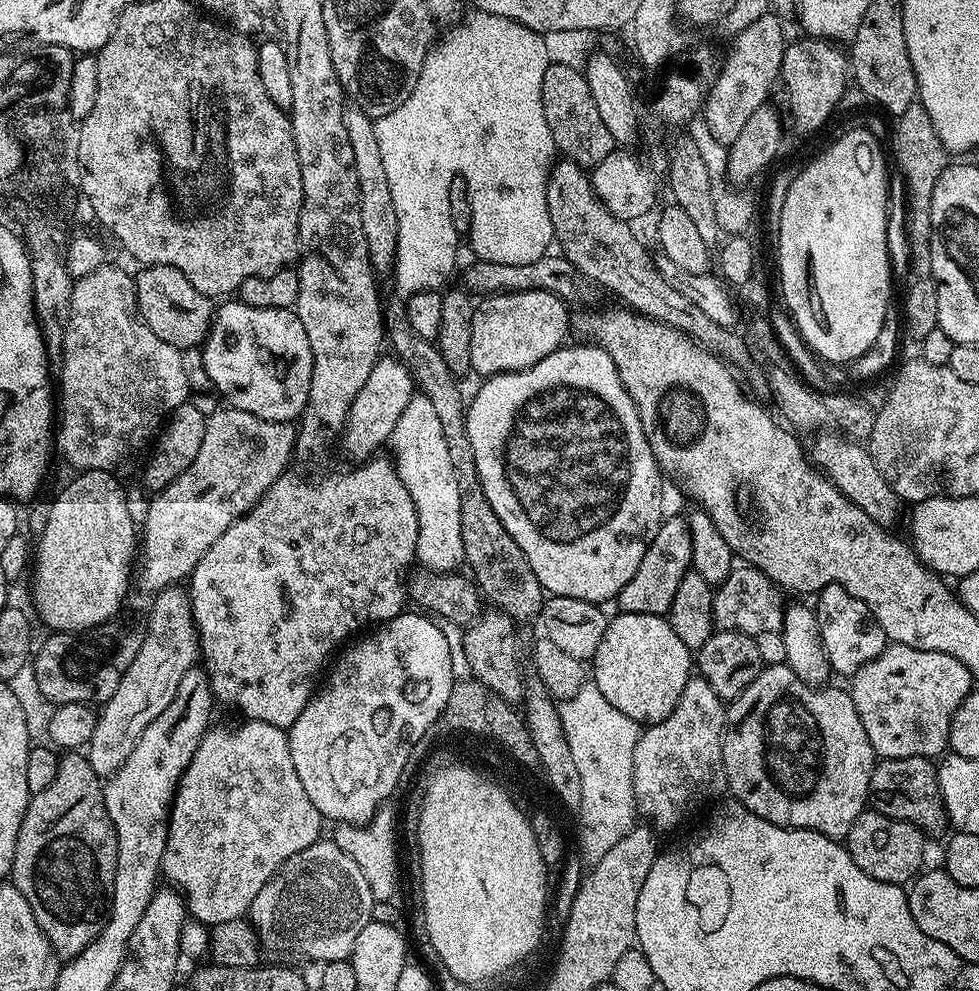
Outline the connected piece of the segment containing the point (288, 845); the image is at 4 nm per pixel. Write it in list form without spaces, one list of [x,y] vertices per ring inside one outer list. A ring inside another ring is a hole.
[[[244,720],[240,722],[237,728],[216,728],[216,726],[212,726],[205,732],[202,742],[198,742],[198,750],[194,750],[194,758],[190,758],[190,766],[186,766],[186,770],[180,779],[180,785],[176,788],[176,797],[172,799],[172,811],[168,814],[167,823],[168,837],[166,838],[164,853],[161,856],[160,871],[163,879],[169,885],[175,886],[180,895],[184,897],[184,907],[191,919],[193,916],[198,923],[205,924],[205,926],[238,920],[251,909],[254,898],[258,898],[258,890],[262,890],[262,886],[266,886],[266,882],[270,882],[272,875],[286,861],[294,858],[294,854],[298,854],[298,850],[306,850],[306,846],[310,846],[321,839],[320,824],[322,825],[321,814],[314,806],[314,802],[310,802],[310,798],[306,795],[302,781],[298,778],[298,770],[294,770],[294,758],[290,758],[290,742],[285,729],[270,726],[270,722],[258,722],[257,720]],[[191,824],[196,828],[204,828],[204,873],[201,874],[200,880],[194,881],[193,884],[188,881],[188,876],[195,874],[195,866],[192,864],[184,865],[183,854],[176,852],[176,839],[180,836],[180,828],[188,828]]]

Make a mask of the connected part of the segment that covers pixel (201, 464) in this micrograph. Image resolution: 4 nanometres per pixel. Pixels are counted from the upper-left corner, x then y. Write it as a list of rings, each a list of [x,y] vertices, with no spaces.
[[[220,406],[216,412],[210,414],[204,422],[204,437],[202,438],[202,447],[198,450],[198,458],[194,458],[194,462],[190,462],[190,466],[186,466],[186,470],[182,470],[182,474],[178,474],[178,478],[174,478],[174,482],[167,484],[165,488],[159,489],[155,493],[156,496],[148,504],[148,513],[144,516],[144,524],[142,520],[142,527],[138,532],[138,559],[134,564],[134,584],[141,588],[144,592],[155,594],[161,592],[163,588],[170,588],[179,585],[181,582],[187,581],[191,576],[194,566],[198,564],[202,558],[202,554],[206,554],[206,550],[210,550],[210,546],[214,546],[214,542],[218,542],[218,538],[222,538],[222,534],[226,534],[226,530],[238,518],[242,518],[250,511],[259,500],[264,497],[266,490],[270,490],[270,486],[274,486],[274,482],[284,472],[289,471],[288,464],[294,460],[294,453],[296,452],[296,437],[298,435],[298,428],[292,422],[270,422],[258,418],[254,414],[250,414],[246,410],[238,410],[231,406]]]

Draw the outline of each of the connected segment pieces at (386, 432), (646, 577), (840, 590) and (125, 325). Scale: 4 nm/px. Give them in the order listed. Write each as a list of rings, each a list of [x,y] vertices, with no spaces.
[[[384,354],[377,360],[374,370],[370,370],[370,378],[366,378],[366,386],[358,390],[358,398],[348,411],[342,433],[344,452],[349,456],[349,461],[363,462],[371,459],[383,443],[391,439],[394,426],[398,418],[402,418],[402,410],[410,406],[414,395],[414,379],[407,365],[397,360],[395,355]]]
[[[672,516],[663,521],[648,544],[646,554],[642,554],[642,562],[638,562],[638,570],[634,570],[634,578],[622,586],[616,595],[615,607],[620,612],[630,614],[654,614],[664,616],[670,610],[670,602],[674,602],[674,593],[678,591],[678,582],[690,571],[692,566],[692,543],[687,519]]]
[[[841,584],[826,586],[815,597],[814,611],[820,641],[828,659],[829,669],[844,678],[851,678],[866,662],[878,658],[882,650],[887,648],[890,641],[888,635],[878,626],[874,614],[870,614],[870,606],[866,602],[858,602],[854,594],[850,594]]]
[[[105,262],[95,268],[90,274],[79,277],[73,283],[70,298],[69,322],[65,328],[65,338],[62,351],[64,369],[58,372],[58,448],[64,451],[64,456],[76,467],[76,470],[89,472],[90,470],[106,470],[113,474],[120,474],[123,468],[132,464],[132,459],[149,447],[150,441],[161,431],[162,425],[168,417],[176,411],[180,404],[189,399],[188,372],[184,369],[181,349],[170,346],[144,325],[136,310],[136,282],[131,275],[127,276],[120,268],[111,268],[111,263]]]

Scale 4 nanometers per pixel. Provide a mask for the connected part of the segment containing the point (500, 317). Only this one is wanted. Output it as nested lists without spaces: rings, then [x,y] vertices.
[[[526,290],[525,292],[501,292],[498,296],[483,297],[477,303],[474,310],[474,326],[472,328],[470,337],[470,362],[472,363],[471,371],[477,372],[480,378],[487,378],[490,376],[500,376],[504,372],[517,372],[518,370],[526,370],[530,366],[534,366],[538,362],[542,362],[542,358],[546,358],[550,354],[554,354],[565,343],[564,340],[568,336],[568,312],[570,312],[569,305],[565,304],[563,300],[559,300],[554,294],[550,294],[546,290]]]

